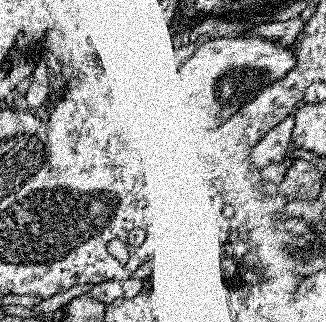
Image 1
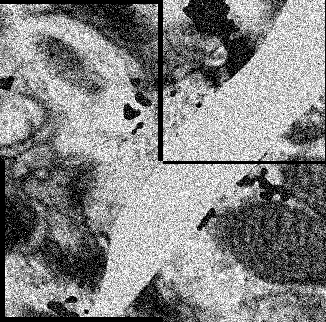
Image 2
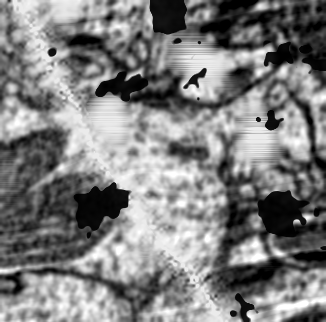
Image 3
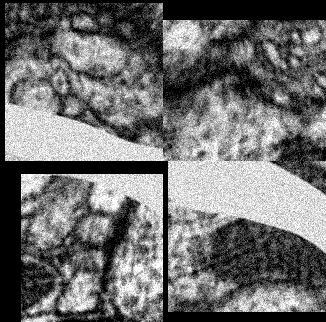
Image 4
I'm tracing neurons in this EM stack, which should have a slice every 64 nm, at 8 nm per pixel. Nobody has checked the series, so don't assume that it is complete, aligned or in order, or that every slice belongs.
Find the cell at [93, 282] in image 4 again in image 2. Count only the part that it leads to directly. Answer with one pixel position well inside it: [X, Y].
[65, 233]

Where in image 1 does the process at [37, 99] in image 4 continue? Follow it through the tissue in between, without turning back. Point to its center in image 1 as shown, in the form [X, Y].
[316, 130]

